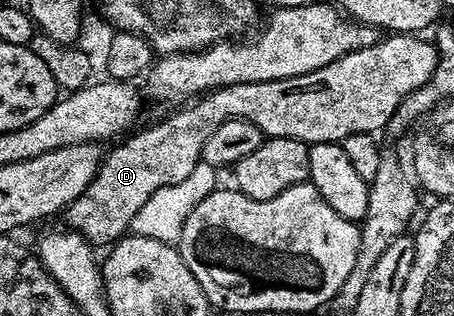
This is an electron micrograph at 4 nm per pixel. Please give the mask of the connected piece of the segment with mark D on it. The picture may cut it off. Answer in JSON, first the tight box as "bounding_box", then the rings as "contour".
{"bounding_box":[67,33,437,247],"contour":[[[397,33],[385,38],[385,41],[384,38],[378,39],[370,47],[362,47],[358,51],[342,55],[334,63],[326,63],[326,67],[310,71],[306,75],[262,83],[222,85],[193,100],[189,109],[180,109],[149,129],[137,128],[128,135],[133,137],[125,136],[119,142],[121,145],[117,149],[112,149],[109,153],[107,150],[86,191],[82,191],[82,195],[78,195],[78,199],[74,199],[74,203],[68,205],[67,228],[81,233],[96,247],[108,247],[119,241],[129,230],[142,203],[146,203],[146,199],[150,199],[154,191],[170,187],[174,183],[182,183],[182,179],[186,179],[186,175],[190,175],[190,171],[194,171],[194,167],[200,162],[202,143],[206,143],[206,139],[210,139],[210,135],[214,135],[214,131],[230,119],[246,119],[254,123],[263,131],[265,138],[298,139],[307,146],[331,141],[343,143],[346,135],[355,133],[379,134],[379,129],[391,122],[394,111],[398,111],[402,99],[406,99],[406,95],[410,95],[430,80],[437,58],[435,44],[431,40],[423,41],[423,36]]]}

